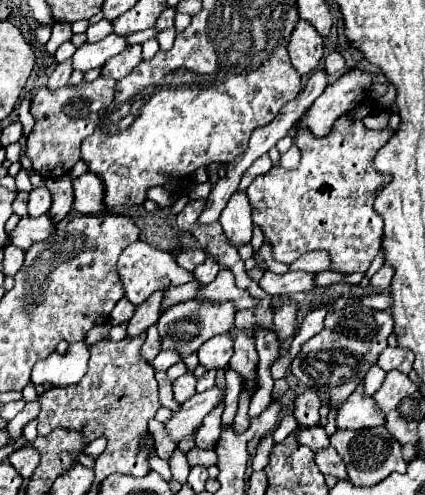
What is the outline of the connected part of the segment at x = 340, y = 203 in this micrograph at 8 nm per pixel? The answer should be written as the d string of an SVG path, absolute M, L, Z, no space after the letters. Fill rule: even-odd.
M347 115L339 117L331 135L315 139L309 131L299 131L295 145L301 149L301 163L297 169L285 171L283 167L273 167L269 173L259 175L247 189L247 197L253 207L253 223L265 233L265 241L273 245L273 255L281 263L293 263L305 253L325 251L331 257L333 273L365 273L381 249L383 219L373 211L373 199L377 189L389 181L389 177L373 169L375 153L393 135L391 129L371 131L363 121L355 121Z

